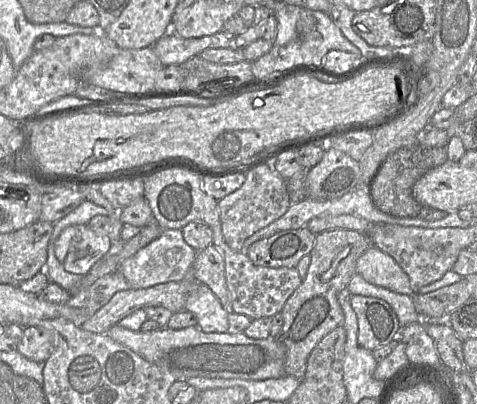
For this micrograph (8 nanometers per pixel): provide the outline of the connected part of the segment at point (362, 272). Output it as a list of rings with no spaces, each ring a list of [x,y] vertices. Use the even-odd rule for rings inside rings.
[[[373,246],[357,261],[356,273],[367,282],[405,295],[413,293],[408,275],[388,254]]]

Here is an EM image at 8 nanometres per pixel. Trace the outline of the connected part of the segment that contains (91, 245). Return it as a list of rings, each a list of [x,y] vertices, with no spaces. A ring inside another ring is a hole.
[[[88,224],[72,225],[59,235],[54,244],[54,252],[67,272],[84,276],[110,247],[108,235],[96,233]]]

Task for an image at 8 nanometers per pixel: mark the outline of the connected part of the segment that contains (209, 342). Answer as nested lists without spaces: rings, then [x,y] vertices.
[[[118,324],[112,326],[106,334],[149,363],[174,376],[176,381],[196,377],[266,380],[285,375],[286,349],[272,337],[252,339],[245,333],[205,333],[198,327],[180,330],[166,327],[143,333],[128,330]]]

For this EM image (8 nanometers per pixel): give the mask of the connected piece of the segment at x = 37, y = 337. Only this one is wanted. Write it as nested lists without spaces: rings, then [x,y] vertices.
[[[24,327],[18,351],[29,360],[35,362],[46,362],[54,351],[51,333],[42,327]]]

